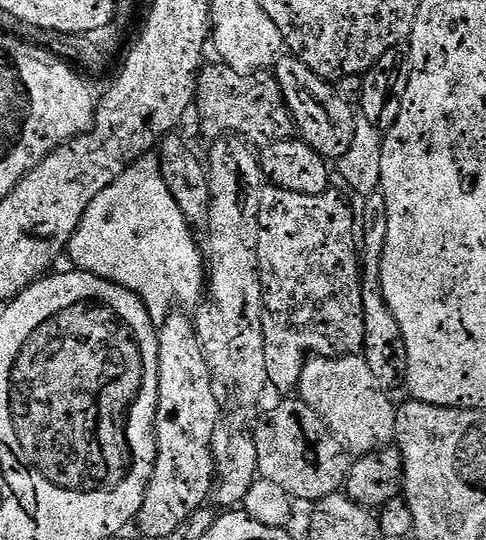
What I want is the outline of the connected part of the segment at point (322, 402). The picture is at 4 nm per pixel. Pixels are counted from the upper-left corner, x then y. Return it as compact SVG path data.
M343 354L340 358L309 357L300 377L298 398L314 408L318 416L344 443L353 455L368 454L381 449L395 439L396 406L374 375L367 360L360 354Z

